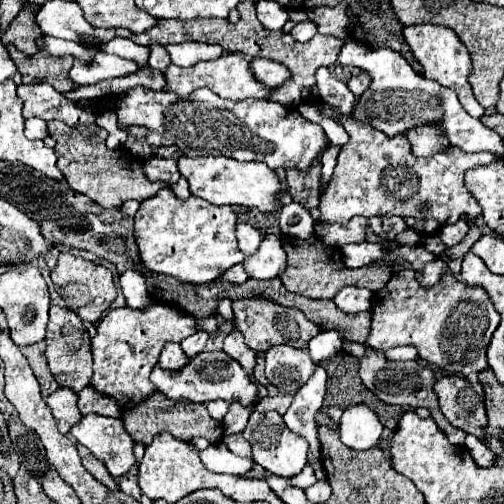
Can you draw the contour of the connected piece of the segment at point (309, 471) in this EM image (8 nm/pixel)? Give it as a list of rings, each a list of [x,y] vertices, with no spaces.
[[[306,463],[304,471],[302,471],[300,475],[291,478],[291,485],[302,487],[302,489],[306,489],[306,487],[310,487],[310,485],[314,485],[314,483],[316,483],[316,475],[314,475],[314,467],[312,467],[312,463]]]

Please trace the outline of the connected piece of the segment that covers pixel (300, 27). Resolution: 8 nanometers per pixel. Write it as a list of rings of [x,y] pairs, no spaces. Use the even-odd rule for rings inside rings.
[[[298,23],[298,25],[294,25],[294,29],[290,31],[290,35],[294,35],[294,39],[298,39],[300,43],[310,41],[316,33],[318,33],[318,31],[316,31],[316,25],[314,25],[314,23]]]

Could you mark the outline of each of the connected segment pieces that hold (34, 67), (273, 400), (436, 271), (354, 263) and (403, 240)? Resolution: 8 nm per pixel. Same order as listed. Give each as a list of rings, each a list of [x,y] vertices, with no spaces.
[[[6,45],[6,49],[22,73],[22,83],[50,83],[60,93],[74,89],[74,83],[68,79],[72,57],[50,57],[44,51],[22,55],[22,51],[10,45]]]
[[[276,395],[276,397],[264,397],[260,403],[258,403],[258,411],[266,413],[266,411],[278,411],[280,415],[286,413],[286,409],[290,407],[292,403],[292,395]]]
[[[434,259],[432,263],[426,263],[426,267],[422,267],[422,271],[416,271],[416,279],[422,287],[434,287],[436,283],[440,283],[442,275],[446,273],[452,273],[446,263],[442,259]]]
[[[350,243],[350,245],[344,245],[342,251],[344,251],[344,263],[346,267],[364,267],[364,265],[370,265],[374,263],[376,259],[382,257],[382,249],[386,249],[384,245],[380,243]]]
[[[412,228],[406,229],[402,234],[396,237],[396,242],[400,245],[415,245],[420,242],[421,235]]]

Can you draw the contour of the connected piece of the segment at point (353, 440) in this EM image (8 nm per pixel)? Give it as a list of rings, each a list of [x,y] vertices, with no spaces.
[[[354,405],[354,407],[344,409],[342,421],[338,427],[340,427],[342,443],[356,451],[378,447],[378,441],[384,429],[376,413],[364,405]]]

